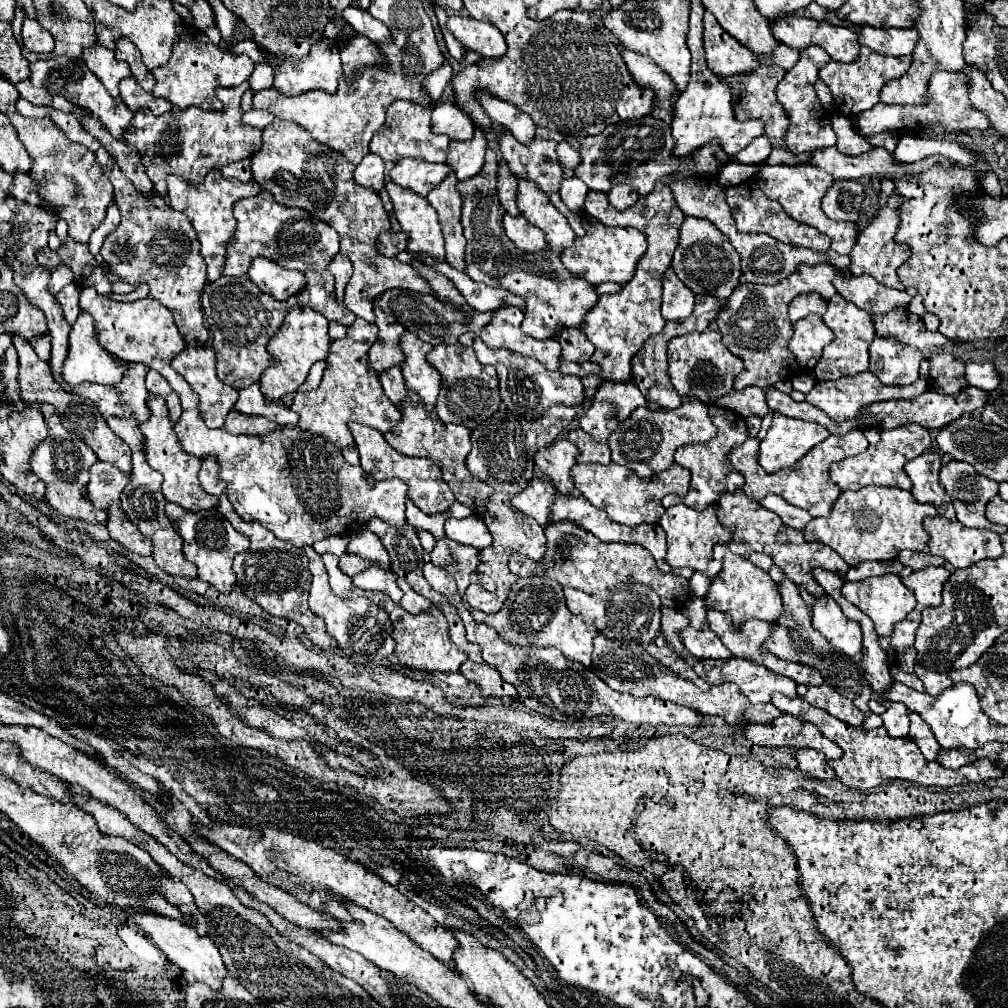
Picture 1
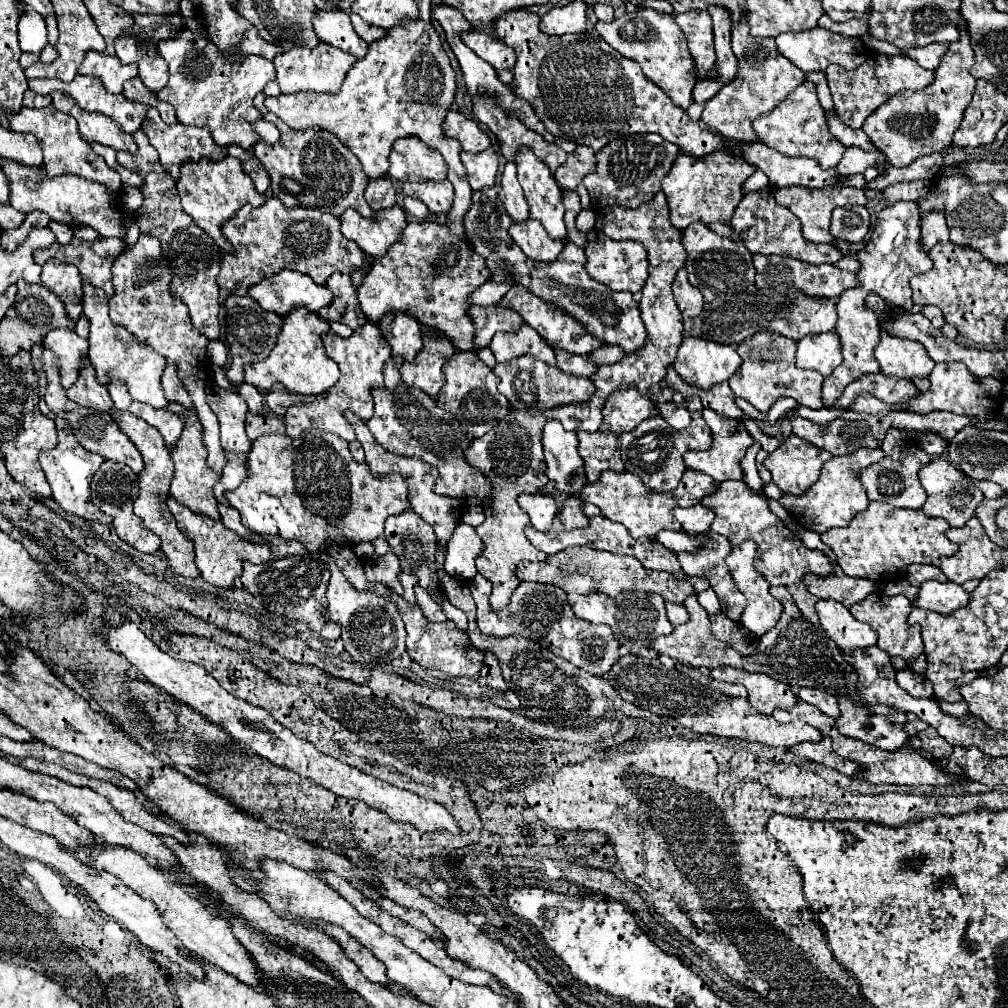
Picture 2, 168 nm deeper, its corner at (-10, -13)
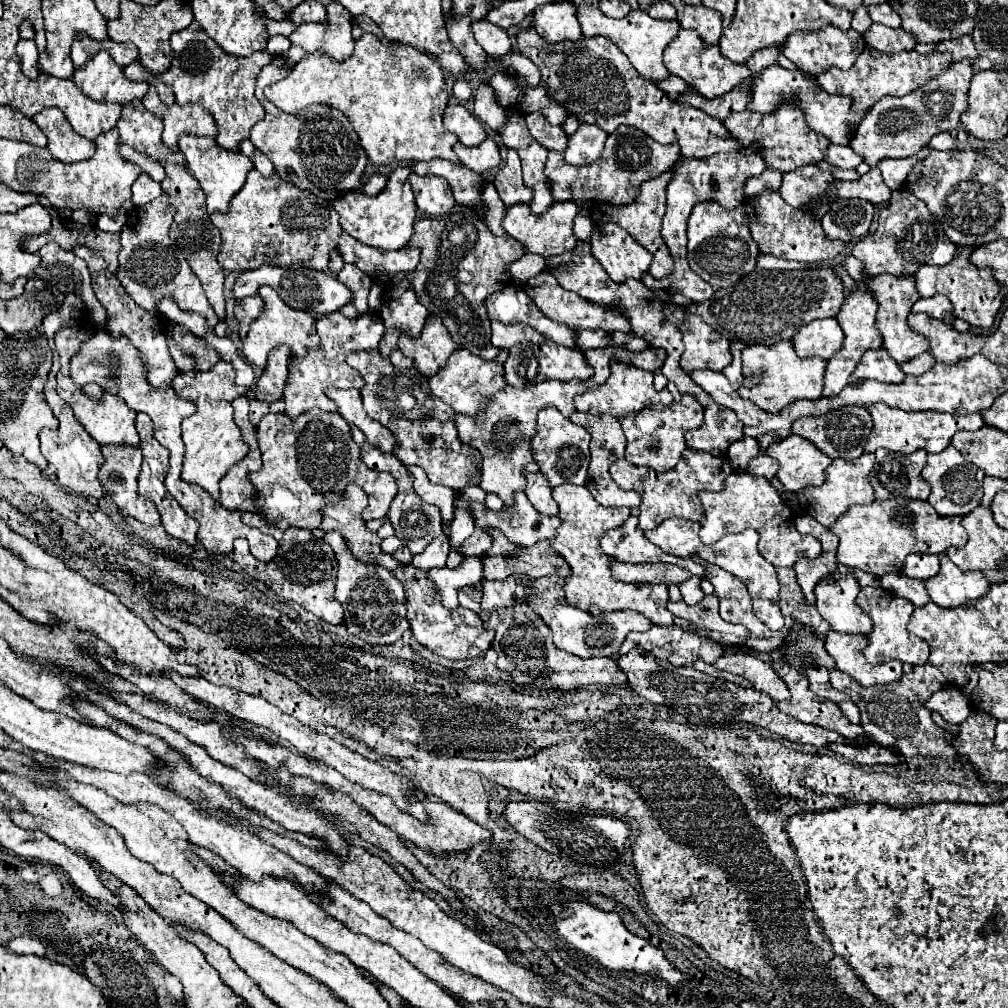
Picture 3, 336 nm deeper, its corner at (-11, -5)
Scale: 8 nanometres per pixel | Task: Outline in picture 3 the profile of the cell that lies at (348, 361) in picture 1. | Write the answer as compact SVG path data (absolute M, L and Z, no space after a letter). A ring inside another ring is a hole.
M331 312L331 314L319 316L315 326L317 326L317 334L321 338L319 350L317 352L307 352L305 360L291 360L289 362L289 378L287 378L287 384L285 384L283 402L285 402L285 414L291 420L295 420L297 416L301 416L303 412L307 412L311 408L321 408L325 412L337 412L335 402L325 396L327 388L363 390L365 382L363 382L361 374L355 372L351 366L347 366L345 358L351 352L377 350L381 338L385 334L383 322L379 320L377 314L363 314L355 320L349 320L339 312Z

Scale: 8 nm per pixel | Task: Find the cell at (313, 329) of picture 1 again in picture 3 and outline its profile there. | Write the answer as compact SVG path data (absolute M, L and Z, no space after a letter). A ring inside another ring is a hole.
M263 286L259 290L259 296L265 300L265 310L263 314L259 316L259 320L255 320L247 332L247 338L243 340L243 356L249 364L253 364L255 368L259 370L265 370L267 366L267 356L273 348L277 346L287 346L293 354L293 358L303 358L307 356L307 350L315 350L319 348L319 336L317 336L317 330L315 330L315 320L307 314L307 312L299 312L299 310L293 310L289 308L281 298L279 294L269 288L269 286Z

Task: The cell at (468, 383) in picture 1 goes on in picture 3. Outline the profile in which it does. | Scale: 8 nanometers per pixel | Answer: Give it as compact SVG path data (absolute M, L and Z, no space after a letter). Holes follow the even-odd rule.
M459 348L457 352L453 352L447 360L447 364L443 366L443 370L439 370L435 376L429 378L429 388L431 392L441 398L443 402L447 402L455 412L465 414L465 416L477 416L479 412L483 412L491 402L493 396L501 390L505 390L505 380L503 380L503 366L497 362L487 362L481 360L479 356L473 356L471 352Z

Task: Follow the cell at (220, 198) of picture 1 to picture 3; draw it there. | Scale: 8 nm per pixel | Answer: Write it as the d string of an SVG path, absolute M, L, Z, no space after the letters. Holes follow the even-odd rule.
M181 136L179 138L179 150L185 156L185 164L199 182L201 190L205 192L205 204L207 212L227 212L229 200L239 188L245 184L247 174L253 170L253 162L241 154L241 152L229 152L221 148L215 138L201 138L201 136Z

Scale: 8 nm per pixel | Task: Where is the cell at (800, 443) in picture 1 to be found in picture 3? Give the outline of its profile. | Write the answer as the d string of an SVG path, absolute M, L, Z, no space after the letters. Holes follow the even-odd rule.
M787 436L781 442L773 442L765 450L771 458L779 460L777 478L789 492L799 492L807 486L819 486L825 480L825 468L831 464L831 458L809 440L801 436Z

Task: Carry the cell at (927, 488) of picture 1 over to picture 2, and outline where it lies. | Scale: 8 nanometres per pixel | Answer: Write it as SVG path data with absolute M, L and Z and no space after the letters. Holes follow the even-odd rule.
M932 458L930 464L926 464L920 470L920 482L928 494L928 500L922 506L922 512L930 518L944 518L954 528L964 526L974 516L980 500L984 498L980 488L976 488L964 472L960 472L952 462L944 458Z

